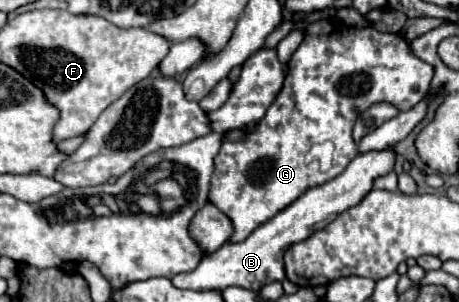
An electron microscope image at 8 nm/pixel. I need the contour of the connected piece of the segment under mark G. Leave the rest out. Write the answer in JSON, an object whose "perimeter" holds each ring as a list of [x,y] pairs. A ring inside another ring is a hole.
{"perimeter":[[[317,19],[305,27],[305,37],[295,49],[287,63],[287,75],[281,91],[267,109],[265,117],[245,127],[245,137],[241,141],[225,141],[215,157],[215,171],[211,175],[209,203],[221,209],[233,223],[235,233],[231,239],[243,241],[247,235],[263,225],[267,219],[275,217],[283,207],[291,205],[309,187],[321,185],[337,177],[349,161],[357,155],[357,145],[351,137],[351,129],[359,113],[369,109],[373,103],[391,103],[399,111],[411,109],[427,93],[435,69],[413,55],[409,41],[399,33],[379,33],[373,27],[355,29],[339,21]],[[331,141],[335,145],[333,163],[327,171],[319,169],[319,163],[307,163],[305,155],[315,143]]]}

